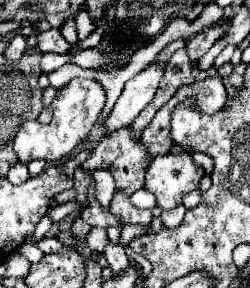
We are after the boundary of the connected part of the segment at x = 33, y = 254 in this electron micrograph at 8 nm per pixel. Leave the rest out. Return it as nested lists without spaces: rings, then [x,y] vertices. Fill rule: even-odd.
[[[22,244],[22,248],[18,252],[22,252],[32,264],[36,264],[44,256],[44,252],[38,246],[30,246],[30,244]]]

